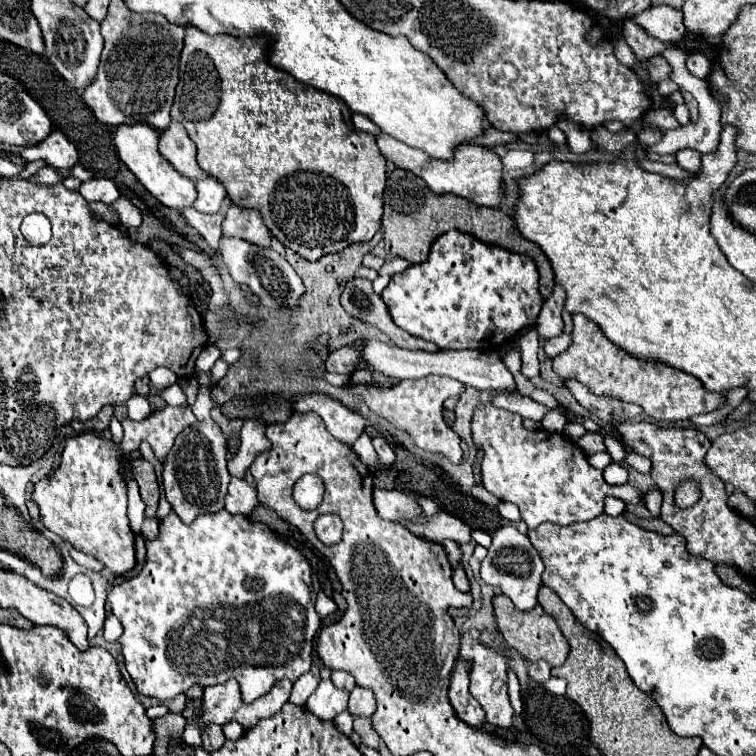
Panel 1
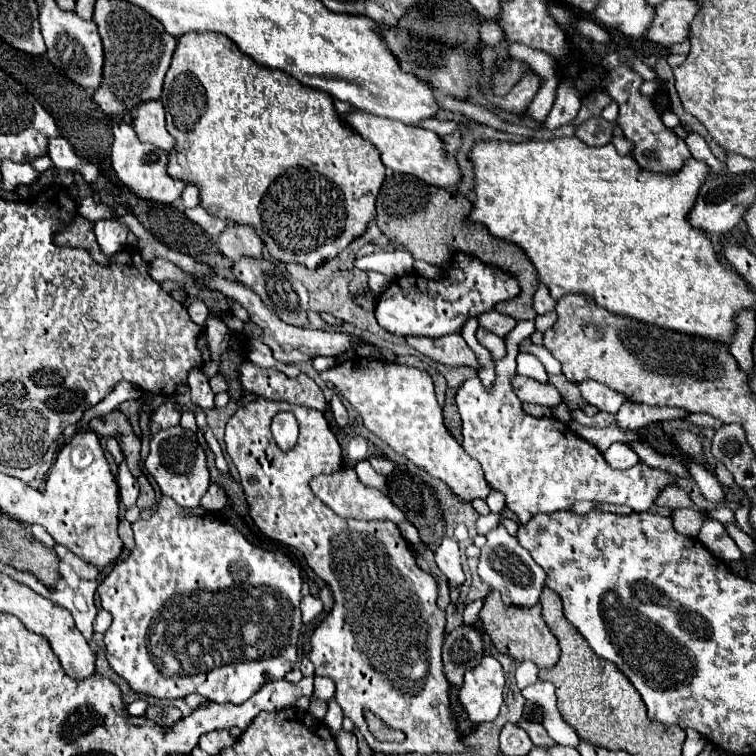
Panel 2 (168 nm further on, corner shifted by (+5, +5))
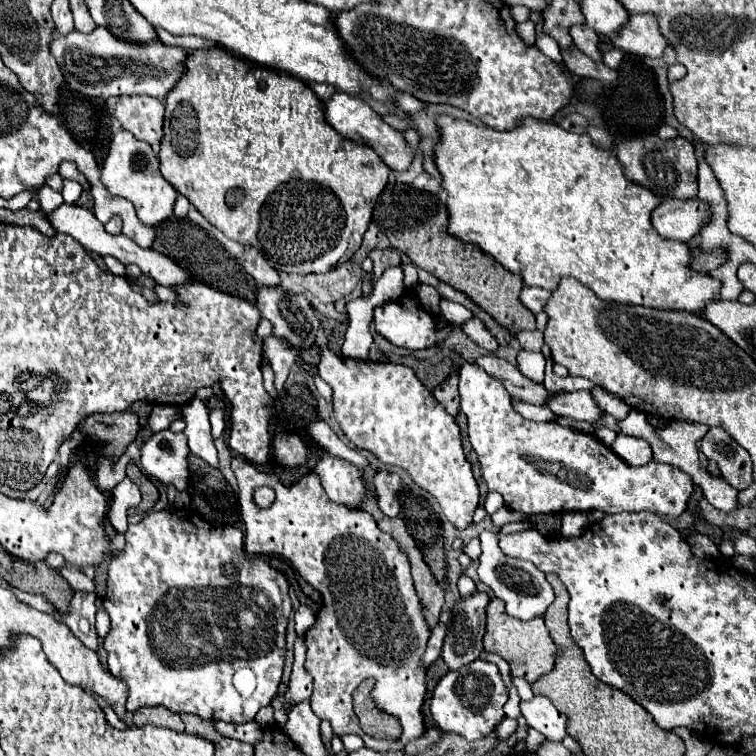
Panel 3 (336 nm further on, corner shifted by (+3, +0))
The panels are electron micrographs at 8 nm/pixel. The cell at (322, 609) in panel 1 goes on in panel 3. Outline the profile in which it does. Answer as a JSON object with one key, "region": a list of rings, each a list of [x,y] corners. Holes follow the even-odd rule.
{"region":[[[301,605],[297,611],[295,611],[295,631],[299,637],[305,637],[307,629],[315,623],[315,615],[313,611],[307,607],[307,605]]]}

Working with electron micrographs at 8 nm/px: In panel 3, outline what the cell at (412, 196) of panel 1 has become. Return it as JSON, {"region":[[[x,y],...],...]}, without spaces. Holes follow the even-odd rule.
{"region":[[[389,183],[373,207],[373,221],[379,223],[379,229],[397,251],[407,253],[417,267],[423,267],[429,273],[439,273],[441,281],[469,295],[511,333],[535,329],[535,315],[519,299],[523,279],[517,273],[507,271],[503,265],[499,267],[499,263],[477,245],[463,243],[461,239],[449,235],[449,211],[437,195],[413,189],[405,183]]]}

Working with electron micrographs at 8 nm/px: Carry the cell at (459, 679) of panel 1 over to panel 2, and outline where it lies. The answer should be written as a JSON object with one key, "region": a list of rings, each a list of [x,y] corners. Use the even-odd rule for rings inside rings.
{"region":[[[461,624],[459,628],[445,634],[443,642],[443,666],[447,680],[459,688],[465,670],[477,666],[483,658],[483,634],[477,626]]]}

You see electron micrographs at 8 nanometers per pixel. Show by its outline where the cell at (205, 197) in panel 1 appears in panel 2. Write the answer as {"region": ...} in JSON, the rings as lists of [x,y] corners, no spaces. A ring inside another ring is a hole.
{"region":[[[187,184],[183,194],[181,194],[181,200],[183,200],[185,208],[195,208],[199,204],[199,190],[197,190],[197,186]]]}

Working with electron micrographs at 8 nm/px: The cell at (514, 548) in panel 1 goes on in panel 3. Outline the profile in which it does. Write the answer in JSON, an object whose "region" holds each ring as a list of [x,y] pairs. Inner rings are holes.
{"region":[[[483,531],[479,535],[479,539],[481,539],[481,549],[483,549],[483,553],[479,557],[479,567],[477,567],[479,581],[483,581],[493,591],[495,597],[505,601],[505,609],[511,617],[517,617],[521,621],[529,621],[537,615],[543,615],[555,599],[551,585],[545,581],[545,575],[533,563],[527,563],[523,559],[515,559],[515,557],[507,557],[499,549],[499,535],[497,533]]]}

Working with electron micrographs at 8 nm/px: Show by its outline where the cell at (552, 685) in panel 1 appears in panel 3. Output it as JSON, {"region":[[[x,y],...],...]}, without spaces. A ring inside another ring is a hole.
{"region":[[[535,695],[531,701],[521,701],[521,713],[529,727],[537,729],[551,741],[563,741],[567,737],[567,717],[555,709],[549,697]]]}

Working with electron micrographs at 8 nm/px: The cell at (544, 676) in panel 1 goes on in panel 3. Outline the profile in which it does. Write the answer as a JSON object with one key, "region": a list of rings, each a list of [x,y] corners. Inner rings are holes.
{"region":[[[515,677],[515,679],[513,679],[513,685],[517,687],[517,693],[519,693],[519,697],[521,697],[523,701],[527,701],[527,699],[531,699],[531,697],[533,697],[531,685],[529,685],[525,679],[521,679],[521,677]]]}

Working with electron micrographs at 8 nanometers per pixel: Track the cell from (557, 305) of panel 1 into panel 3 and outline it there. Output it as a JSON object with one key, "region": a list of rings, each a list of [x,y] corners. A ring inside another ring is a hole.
{"region":[[[523,287],[523,291],[521,291],[523,305],[527,309],[531,309],[535,315],[545,309],[545,303],[549,301],[549,297],[551,297],[551,291],[539,289],[539,287]]]}

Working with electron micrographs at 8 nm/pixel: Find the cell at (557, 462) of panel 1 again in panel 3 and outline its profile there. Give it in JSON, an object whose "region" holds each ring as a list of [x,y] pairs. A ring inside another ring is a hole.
{"region":[[[465,363],[459,373],[459,395],[461,411],[467,415],[469,423],[469,441],[479,457],[483,479],[487,481],[489,491],[497,491],[505,499],[505,507],[525,515],[541,513],[567,513],[567,511],[605,511],[609,515],[623,511],[651,511],[657,515],[679,517],[693,493],[691,477],[677,467],[649,461],[643,467],[631,467],[619,459],[609,447],[605,447],[593,435],[563,427],[555,421],[535,423],[523,419],[507,395],[507,389],[497,379],[491,379],[479,365]]]}

